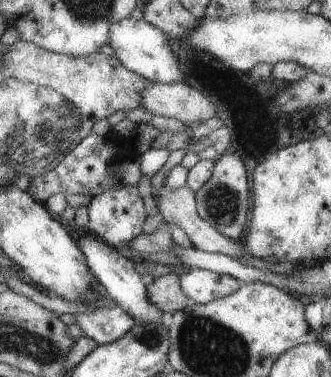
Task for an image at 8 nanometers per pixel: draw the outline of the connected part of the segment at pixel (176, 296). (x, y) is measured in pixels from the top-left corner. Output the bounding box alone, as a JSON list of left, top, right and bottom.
[146,273,188,315]

